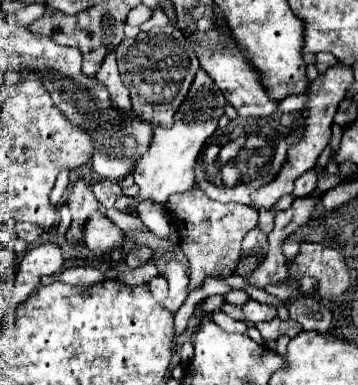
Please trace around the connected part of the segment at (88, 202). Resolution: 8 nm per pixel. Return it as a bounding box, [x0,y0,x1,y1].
[67,179,99,241]

